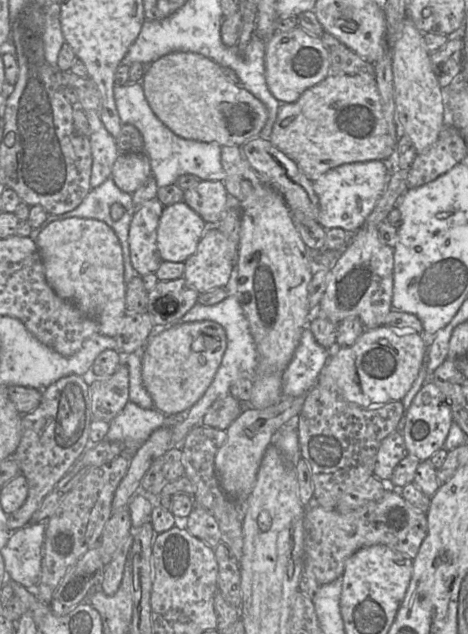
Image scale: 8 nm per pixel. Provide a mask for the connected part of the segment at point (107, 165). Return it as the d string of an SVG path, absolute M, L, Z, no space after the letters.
M83 110L88 120L92 153L91 188L100 186L111 177L112 167L120 152L115 138L109 134L99 117L99 111Z

